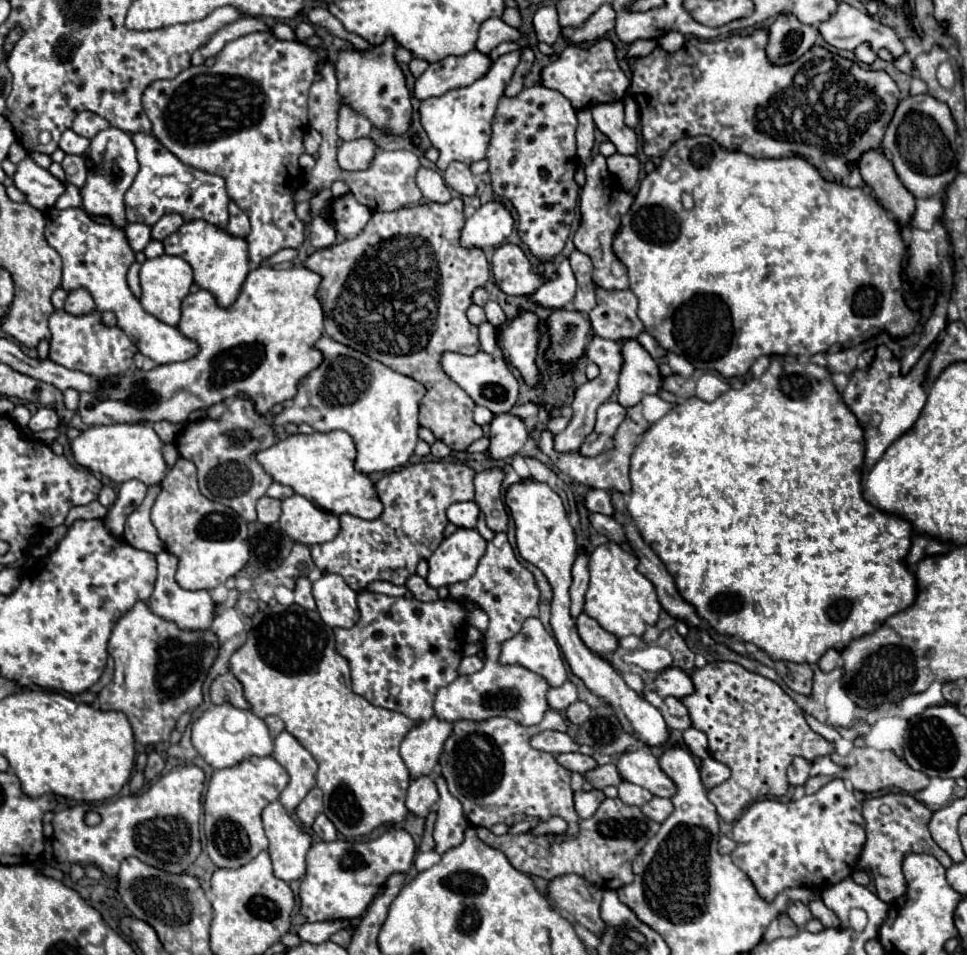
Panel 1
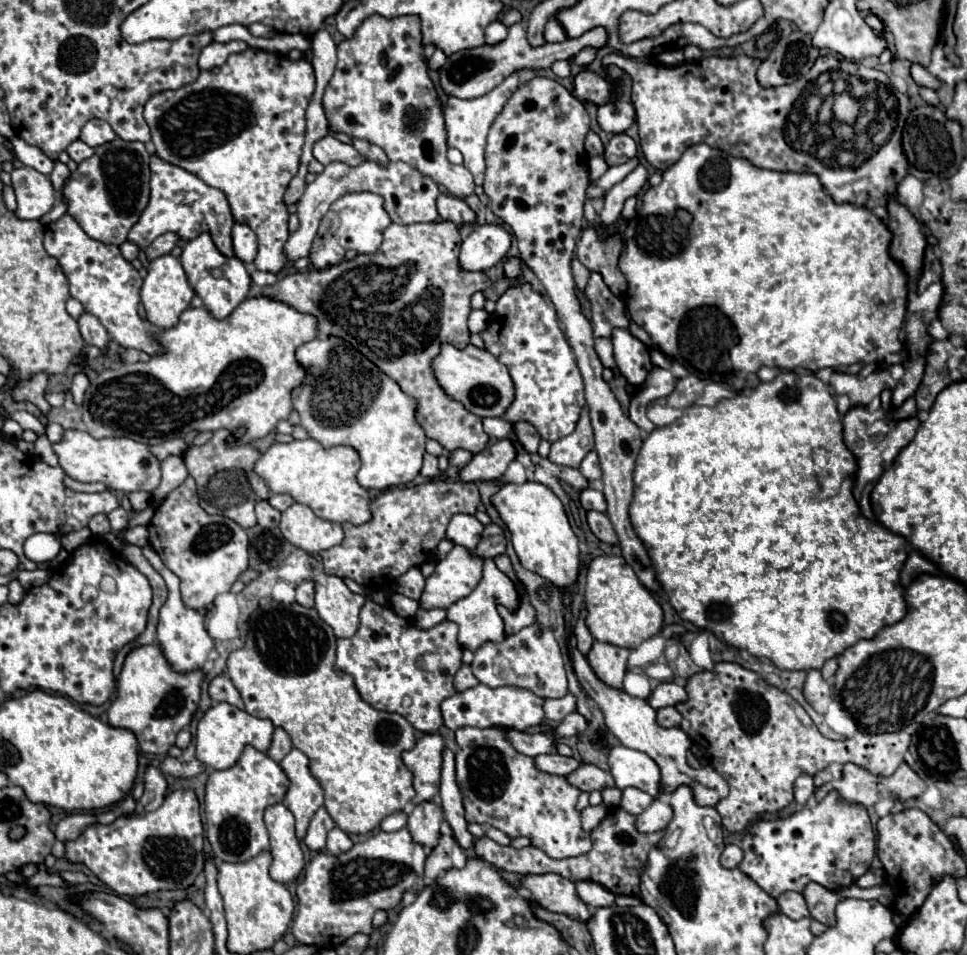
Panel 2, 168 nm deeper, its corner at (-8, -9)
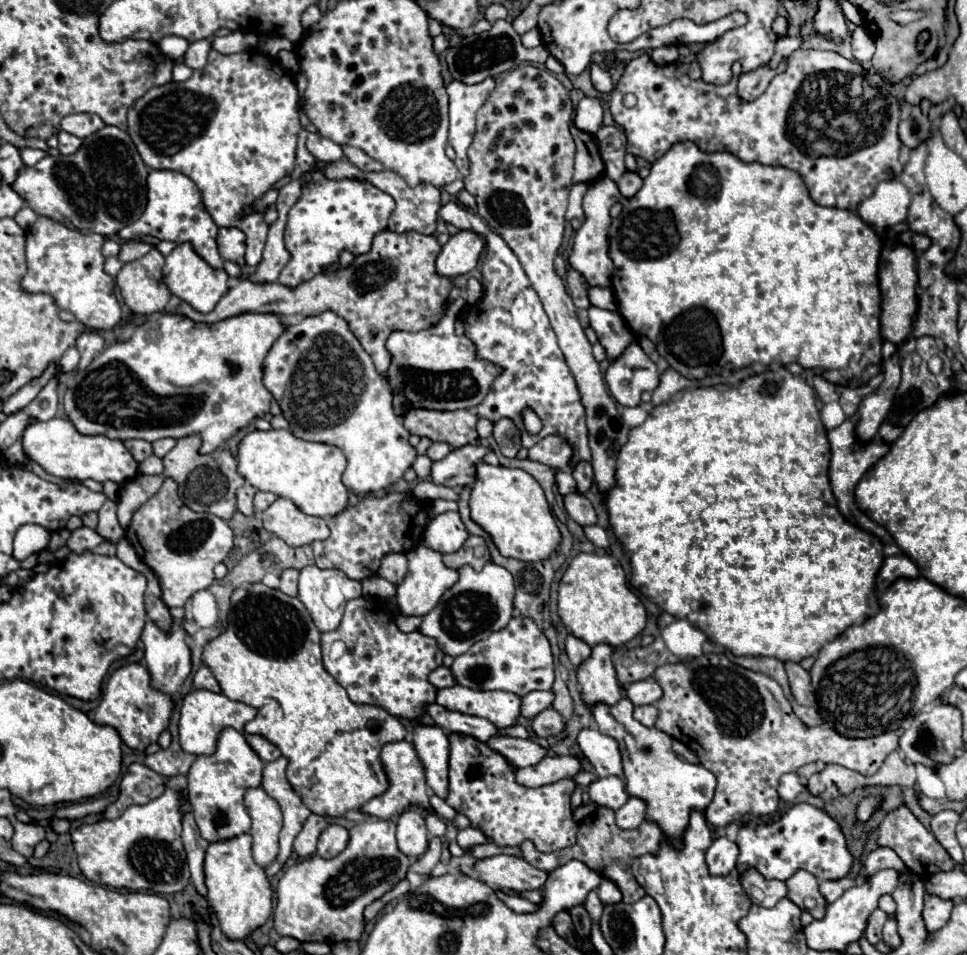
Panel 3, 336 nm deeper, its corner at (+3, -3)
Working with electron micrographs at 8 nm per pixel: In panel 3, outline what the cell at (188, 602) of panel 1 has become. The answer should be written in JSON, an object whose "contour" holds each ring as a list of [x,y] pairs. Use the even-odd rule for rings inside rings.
{"contour":[[[172,618],[172,624],[168,630],[162,630],[160,626],[156,626],[152,620],[146,622],[144,630],[142,630],[142,638],[144,642],[144,662],[152,674],[152,686],[174,694],[178,690],[178,686],[186,680],[186,676],[192,672],[192,660],[190,660],[190,646],[186,642],[186,630],[184,630],[184,620]]]}

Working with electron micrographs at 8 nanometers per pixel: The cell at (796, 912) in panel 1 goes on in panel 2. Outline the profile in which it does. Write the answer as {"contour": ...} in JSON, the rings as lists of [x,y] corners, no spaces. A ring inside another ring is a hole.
{"contour":[[[783,892],[779,898],[777,898],[777,906],[779,910],[793,918],[793,920],[799,920],[803,916],[809,916],[809,910],[807,910],[807,904],[803,900],[803,896],[799,892]]]}

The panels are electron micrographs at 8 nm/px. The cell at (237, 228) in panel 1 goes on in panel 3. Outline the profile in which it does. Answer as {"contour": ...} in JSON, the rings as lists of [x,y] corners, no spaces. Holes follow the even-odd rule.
{"contour":[[[220,228],[218,232],[218,250],[224,260],[236,262],[244,266],[244,252],[246,252],[246,234],[238,228]]]}

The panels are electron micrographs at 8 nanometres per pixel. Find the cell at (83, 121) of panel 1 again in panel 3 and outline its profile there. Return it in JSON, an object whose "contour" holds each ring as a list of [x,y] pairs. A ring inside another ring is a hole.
{"contour":[[[72,114],[62,120],[62,130],[78,138],[86,138],[88,134],[94,134],[96,130],[102,130],[102,128],[104,128],[104,122],[94,114]]]}

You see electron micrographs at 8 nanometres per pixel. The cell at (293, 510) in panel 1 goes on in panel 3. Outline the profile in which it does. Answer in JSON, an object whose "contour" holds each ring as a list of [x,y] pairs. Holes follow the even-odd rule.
{"contour":[[[278,498],[262,512],[262,520],[264,528],[282,538],[288,546],[306,546],[314,540],[326,540],[330,536],[324,518],[304,514],[288,498]]]}

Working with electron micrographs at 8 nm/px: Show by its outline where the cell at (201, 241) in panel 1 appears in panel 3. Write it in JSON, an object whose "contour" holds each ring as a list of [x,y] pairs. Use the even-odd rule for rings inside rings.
{"contour":[[[190,242],[178,244],[168,256],[166,256],[166,266],[162,270],[164,274],[164,282],[168,284],[170,292],[176,294],[180,300],[188,302],[194,310],[198,312],[212,312],[216,302],[228,292],[228,274],[226,270],[216,270],[212,266],[208,266],[192,248]]]}

